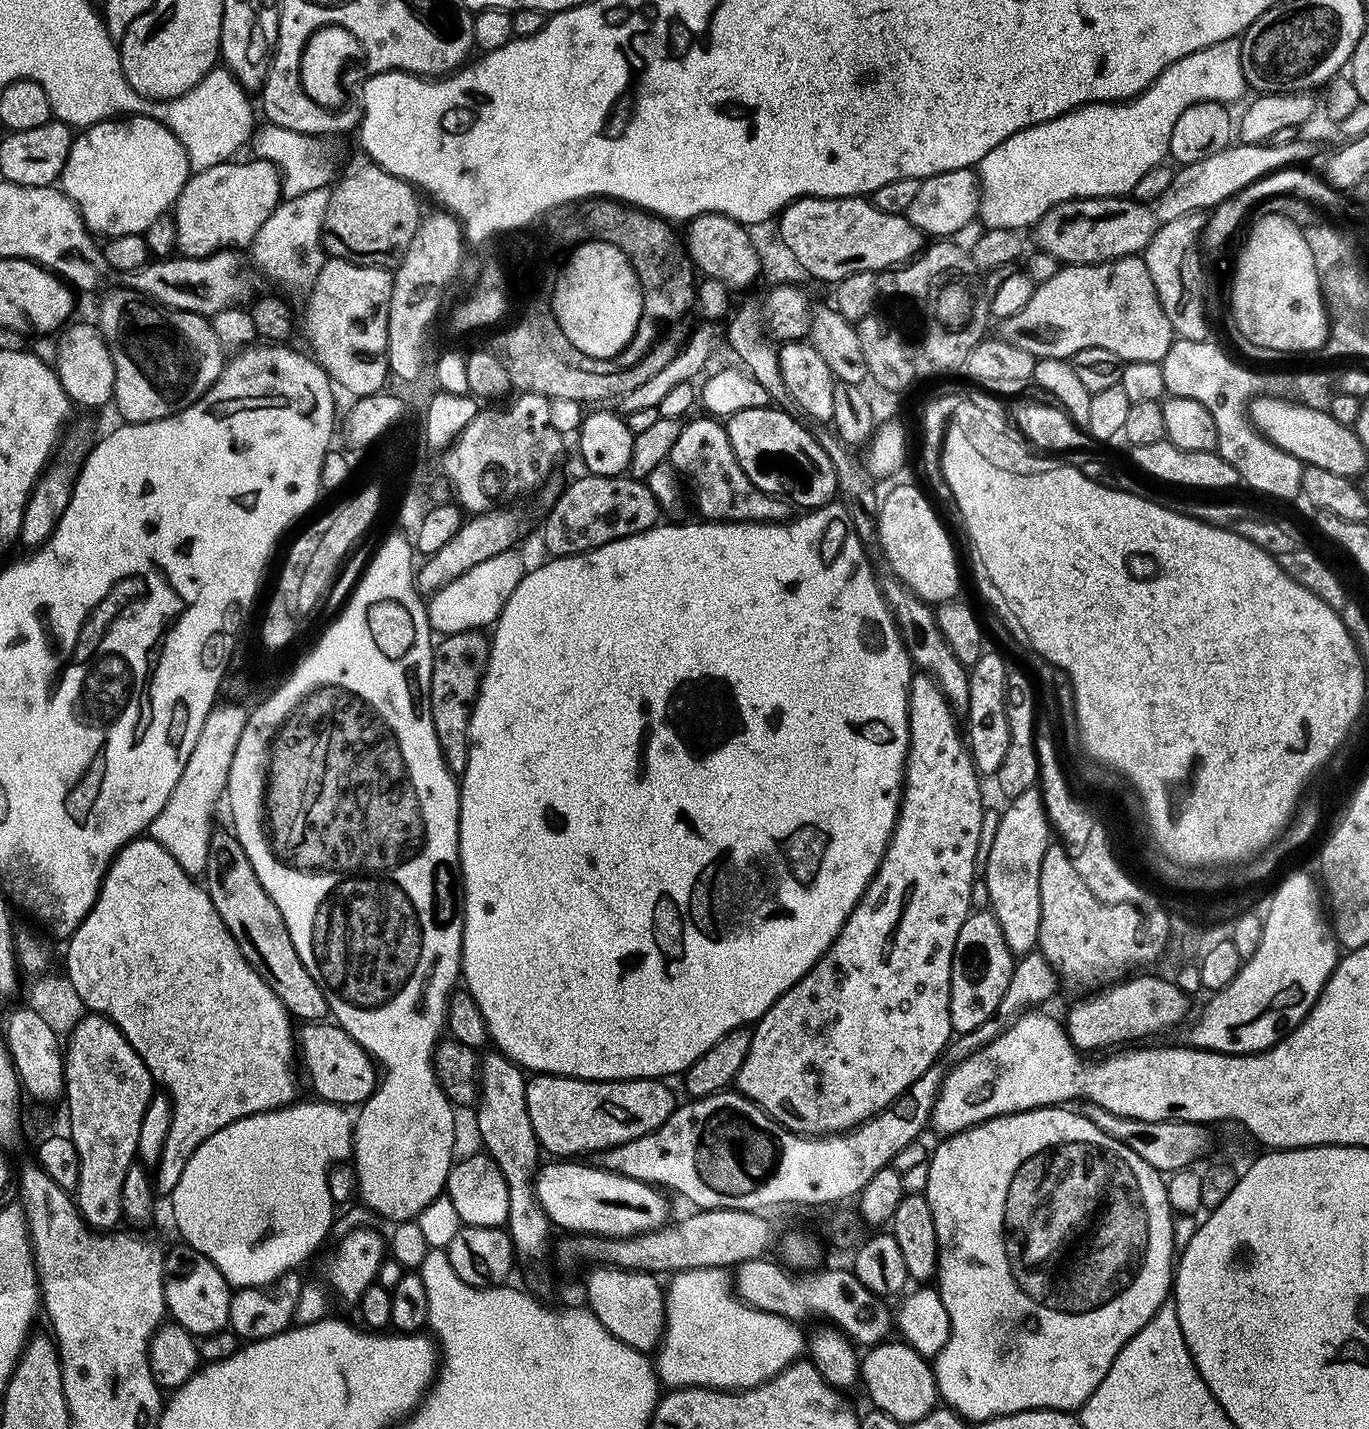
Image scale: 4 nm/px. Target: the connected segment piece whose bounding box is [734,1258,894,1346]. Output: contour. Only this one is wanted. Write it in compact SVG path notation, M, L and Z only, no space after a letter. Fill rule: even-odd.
M761 1258L735 1265L734 1291L751 1308L785 1316L793 1322L824 1319L820 1321L839 1328L857 1346L882 1344L889 1339L888 1331L892 1332L894 1328L893 1309L888 1309L881 1297L866 1290L866 1286L858 1282L855 1272L825 1267L823 1270L797 1274L783 1263L773 1260Z

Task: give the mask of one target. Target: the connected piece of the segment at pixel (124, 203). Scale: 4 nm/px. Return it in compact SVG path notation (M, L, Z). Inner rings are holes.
M139 114L127 118L104 120L101 124L91 124L73 139L72 149L66 158L62 191L75 202L93 233L105 232L108 238L147 233L147 228L175 205L184 183L188 181L190 169L188 155L174 138L174 134L153 116Z

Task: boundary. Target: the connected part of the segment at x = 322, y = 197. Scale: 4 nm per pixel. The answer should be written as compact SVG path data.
M324 187L294 199L285 199L263 224L256 235L254 254L276 279L306 288L320 276L328 261L328 254L322 246L322 234L326 230L331 197L331 189Z

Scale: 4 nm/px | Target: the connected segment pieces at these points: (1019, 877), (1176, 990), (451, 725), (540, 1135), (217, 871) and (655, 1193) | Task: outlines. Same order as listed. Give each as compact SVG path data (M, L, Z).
M1037 787L1023 791L1013 797L1007 804L1008 808L1001 811L998 829L992 843L987 860L987 870L983 875L986 892L990 900L989 907L998 918L999 925L1004 929L1007 946L1013 955L1028 955L1039 945L1041 922L1041 894L1039 890L1040 868L1044 854L1050 843L1052 834L1048 816L1044 810L1044 800Z
M1136 976L1133 978L1133 980L1128 979L1129 978L1121 979L1119 982L1113 983L1111 986L1105 987L1103 990L1100 990L1100 991L1105 990L1105 992L1100 992L1097 994L1097 996L1090 997L1089 1000L1078 1001L1077 1004L1074 1005L1073 1008L1069 1010L1068 1020L1066 1019L1066 1031L1068 1037L1070 1038L1070 1042L1081 1053L1092 1054L1088 1052L1094 1051L1095 1048L1108 1048L1111 1046L1111 1044L1120 1044L1116 1046L1124 1046L1127 1045L1124 1044L1127 1042L1127 1040L1136 1040L1132 1042L1140 1042L1143 1041L1140 1040L1143 1038L1143 1036L1156 1036L1159 1034L1159 1032L1168 1032L1171 1030L1171 1028L1176 1027L1177 1027L1176 1029L1179 1029L1181 1025L1185 1023L1185 1021L1183 1022L1183 1020L1186 1019L1188 1016L1188 1002L1190 1002L1190 996L1184 993L1175 982L1173 982L1171 979L1163 980L1163 978L1160 976Z
M483 631L450 633L435 641L432 649L432 673L430 674L430 714L434 722L440 752L448 761L453 773L463 773L468 764L468 722L472 719L472 706L480 692L480 680L484 677L484 667L488 665L490 640Z
M536 1074L528 1080L526 1086L526 1110L530 1114L530 1126L536 1135L536 1141L539 1142L541 1149L545 1153L553 1152L556 1158L576 1158L579 1152L593 1152L599 1154L606 1148L613 1148L619 1144L630 1142L634 1138L642 1138L642 1134L650 1134L650 1130L654 1130L658 1126L662 1126L662 1122L666 1122L666 1118L670 1118L674 1107L672 1101L672 1092L667 1088L665 1081L660 1078L649 1078L646 1080L575 1080L572 1076L550 1076L547 1074Z
M231 831L211 833L207 878L206 891L210 902L214 902L214 910L218 910L234 942L238 942L238 950L242 950L246 962L254 966L256 973L268 983L274 994L278 994L288 1013L297 1021L323 1021L329 1015L326 994L318 982L314 982L302 958L298 958L298 950L294 950L294 942L290 942L290 930L286 930L282 910L274 906L274 898L270 898L262 882L258 882L258 874L254 874L254 866L250 866L246 850L242 850Z
M580 1162L545 1163L536 1173L536 1197L546 1210L548 1219L557 1229L565 1228L568 1234L591 1234L593 1236L637 1236L639 1232L655 1232L669 1223L668 1200L659 1187L622 1174L607 1172L606 1169Z

